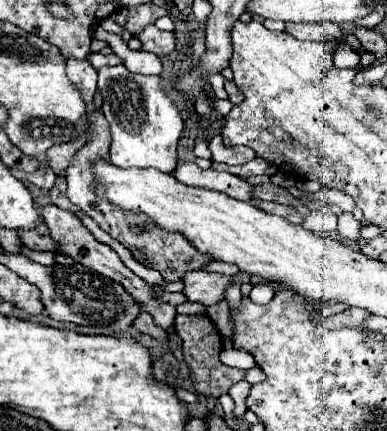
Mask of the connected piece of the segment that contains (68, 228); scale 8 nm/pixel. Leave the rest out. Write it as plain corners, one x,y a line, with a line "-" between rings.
44,205
44,207
42,207
42,219
44,219
44,223
46,223
48,229
50,229
50,237
58,243
58,251
60,251
60,253
64,253
64,255
72,257
74,261
82,263
84,267
88,267
88,269
92,269
92,271
96,271
96,273
100,273
100,275
106,275
106,277
110,277
112,281
120,283
136,301
140,301
140,303
144,303
144,307
148,307
148,311
150,311
152,317
156,319
156,325
158,325
158,327
164,327
164,329
166,329
166,327
170,327
170,325
174,323
176,307
170,305
170,303
162,303
162,301
154,299
150,287
148,287
138,275
134,275
134,273
120,261
120,257
116,255
114,249
110,249
108,245
96,241
94,235
80,223
80,219
78,219
74,213
64,211
64,209
56,207
56,205

